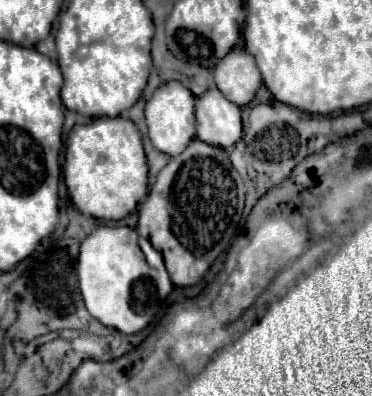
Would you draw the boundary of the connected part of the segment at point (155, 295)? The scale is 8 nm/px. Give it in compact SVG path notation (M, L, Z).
M100 225L96 227L82 243L80 243L80 255L78 255L78 283L80 293L84 297L88 313L98 319L106 327L114 327L126 335L142 331L152 319L154 313L158 313L160 305L172 291L172 281L166 273L160 273L158 269L150 267L144 259L144 253L138 247L138 233L130 227L110 227Z

